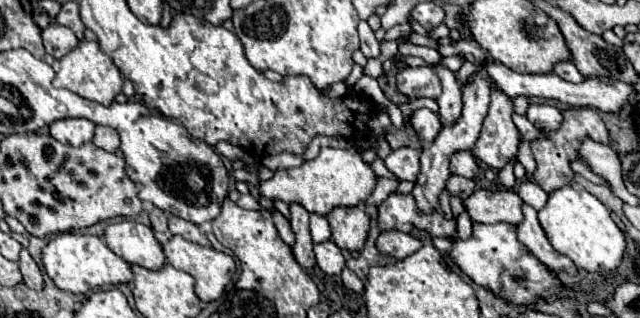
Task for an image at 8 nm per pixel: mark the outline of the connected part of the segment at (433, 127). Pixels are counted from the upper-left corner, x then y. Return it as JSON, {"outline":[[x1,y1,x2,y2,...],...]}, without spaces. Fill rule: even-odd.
{"outline":[[420,108,420,110,414,110,410,116,408,116,408,124,414,128,414,132,418,134,418,138,422,142,432,142,438,132,442,130,442,124,438,120,438,114,434,114,432,110,428,108]]}

